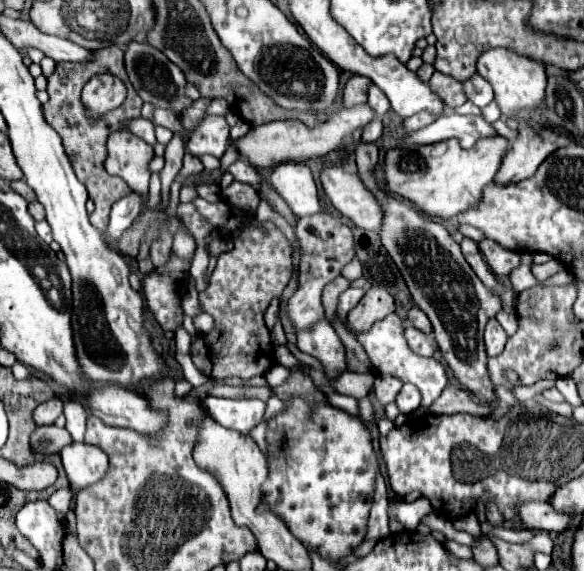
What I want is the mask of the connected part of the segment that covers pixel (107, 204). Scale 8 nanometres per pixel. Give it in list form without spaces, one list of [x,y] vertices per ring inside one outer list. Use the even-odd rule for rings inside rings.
[[[112,45],[110,49],[100,49],[96,51],[96,59],[88,61],[88,63],[58,63],[56,71],[48,77],[48,95],[50,101],[44,105],[44,117],[46,121],[58,131],[58,135],[64,141],[66,153],[74,155],[72,157],[72,167],[78,175],[78,179],[88,187],[88,195],[90,199],[94,199],[94,213],[92,213],[92,225],[98,231],[104,231],[108,225],[108,213],[110,207],[124,195],[130,193],[130,187],[120,181],[118,177],[112,177],[104,171],[104,155],[106,155],[106,137],[110,135],[110,131],[120,131],[122,129],[122,121],[140,117],[140,107],[142,107],[142,99],[138,97],[138,93],[134,91],[132,83],[128,81],[128,73],[124,69],[124,53],[120,51],[120,47]],[[98,73],[114,73],[116,77],[122,79],[122,83],[128,89],[126,101],[118,107],[112,109],[110,113],[106,113],[106,117],[98,117],[98,121],[90,121],[90,117],[86,117],[86,107],[82,105],[82,89],[86,85],[86,81],[90,81],[94,75]]]

